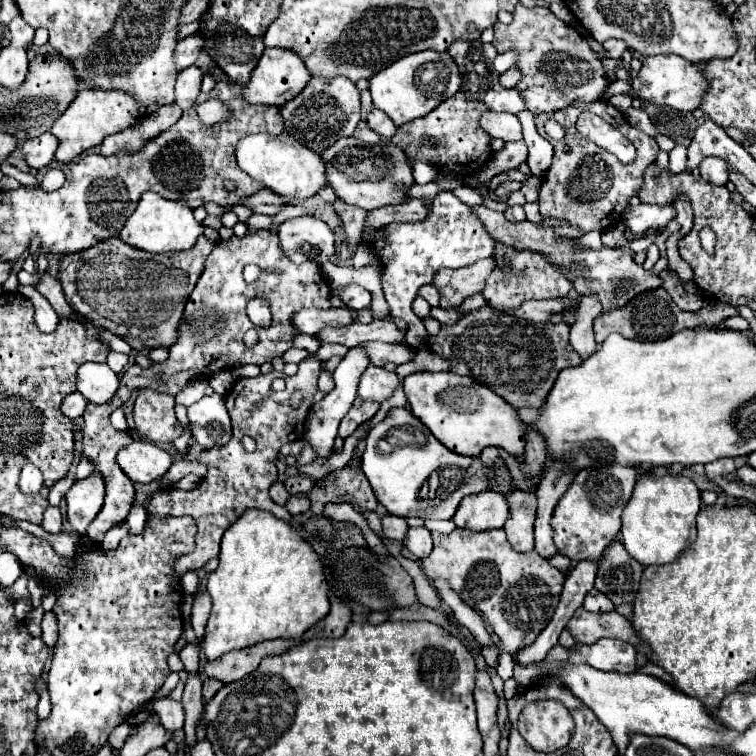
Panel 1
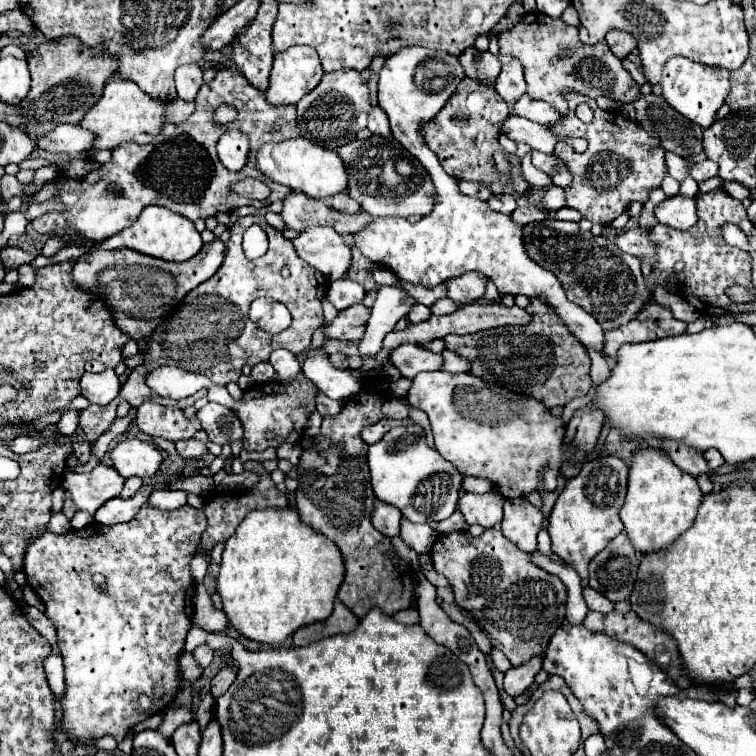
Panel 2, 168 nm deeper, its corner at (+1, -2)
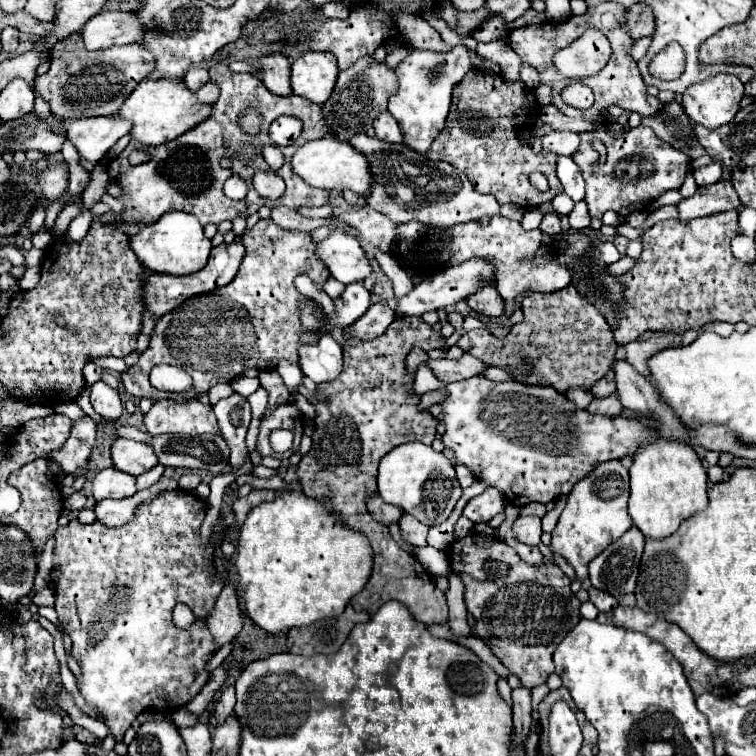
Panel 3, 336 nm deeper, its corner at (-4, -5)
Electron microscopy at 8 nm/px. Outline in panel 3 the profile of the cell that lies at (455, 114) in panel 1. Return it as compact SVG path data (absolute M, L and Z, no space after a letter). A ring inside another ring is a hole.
M471 69L465 79L455 87L453 91L453 99L457 99L457 113L451 113L447 117L445 129L435 137L431 151L429 151L429 159L431 161L445 161L453 167L457 167L459 171L463 171L471 185L475 187L475 191L479 193L491 193L501 205L503 203L513 203L519 207L527 207L527 209L535 209L545 201L551 201L557 193L561 193L561 183L555 175L555 161L557 155L549 153L549 151L541 151L539 155L535 155L529 147L521 147L519 145L519 131L531 125L531 119L537 115L537 111L533 111L533 115L529 117L529 103L525 103L525 95L527 95L527 87L523 83L517 85L505 85L501 77L493 77L493 75L485 75L485 71L477 71ZM533 171L541 171L547 181L549 181L549 191L541 193L537 191L531 181L529 175Z

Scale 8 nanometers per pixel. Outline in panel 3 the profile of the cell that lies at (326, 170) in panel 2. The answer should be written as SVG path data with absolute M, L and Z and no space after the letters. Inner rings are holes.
M331 137L307 141L305 145L301 145L295 151L291 167L293 167L293 173L299 175L311 187L327 189L327 191L351 189L353 193L359 193L365 197L369 193L369 183L371 183L369 165L365 163L365 157L361 153L357 153L357 149L353 149L349 143L341 143Z

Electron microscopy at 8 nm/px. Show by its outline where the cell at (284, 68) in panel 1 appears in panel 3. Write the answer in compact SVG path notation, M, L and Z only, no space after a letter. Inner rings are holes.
M309 51L291 65L291 89L311 103L325 103L337 79L337 59L325 51Z

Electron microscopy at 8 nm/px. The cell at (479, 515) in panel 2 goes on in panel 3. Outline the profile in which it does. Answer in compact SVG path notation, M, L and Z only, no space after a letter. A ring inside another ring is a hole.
M489 487L465 505L463 515L473 523L489 523L495 515L503 511L505 511L505 497L497 489Z

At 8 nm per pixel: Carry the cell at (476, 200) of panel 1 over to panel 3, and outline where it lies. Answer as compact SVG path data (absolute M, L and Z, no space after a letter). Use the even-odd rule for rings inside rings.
M547 213L547 215L543 217L539 229L541 229L545 235L559 235L559 233L561 233L561 223L559 223L557 213Z

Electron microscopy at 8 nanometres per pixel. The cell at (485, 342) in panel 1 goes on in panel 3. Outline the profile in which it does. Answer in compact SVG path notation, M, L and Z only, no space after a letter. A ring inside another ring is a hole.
M573 285L549 295L525 295L521 309L525 319L513 325L505 339L497 339L485 329L473 329L461 335L457 345L487 365L501 369L513 367L513 381L553 387L559 393L567 393L573 387L589 391L607 373L613 363L617 343L601 313L591 303L585 303Z

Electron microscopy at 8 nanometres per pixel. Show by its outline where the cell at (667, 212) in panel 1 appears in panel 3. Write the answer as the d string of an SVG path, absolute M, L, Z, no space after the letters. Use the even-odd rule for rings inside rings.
M721 179L709 187L699 187L695 195L683 199L677 205L677 211L679 211L677 219L687 223L695 217L705 217L705 215L713 215L729 209L739 209L739 207L741 207L741 201L733 183L727 179Z

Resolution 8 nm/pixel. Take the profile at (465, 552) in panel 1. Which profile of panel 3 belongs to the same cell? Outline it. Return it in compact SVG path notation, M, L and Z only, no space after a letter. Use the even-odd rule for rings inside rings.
M469 533L463 539L457 539L447 551L449 565L455 575L459 575L465 583L465 605L469 613L477 619L473 635L481 637L485 645L493 651L493 655L521 679L525 687L537 687L547 681L547 677L555 671L553 667L553 651L561 643L561 639L579 623L579 599L569 589L571 579L553 563L545 563L543 567L531 567L501 539L487 537L479 533Z

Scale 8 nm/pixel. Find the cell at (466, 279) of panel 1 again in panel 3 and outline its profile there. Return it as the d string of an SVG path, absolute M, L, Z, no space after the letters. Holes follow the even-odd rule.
M485 285L479 291L471 293L465 301L473 311L481 315L489 315L489 317L499 317L503 315L503 309L505 309L503 299L497 295L497 289L491 285Z

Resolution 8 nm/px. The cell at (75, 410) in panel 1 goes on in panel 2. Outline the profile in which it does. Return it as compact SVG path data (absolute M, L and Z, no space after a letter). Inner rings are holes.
M76 410L66 412L66 414L60 418L60 422L56 424L56 430L58 430L58 434L62 434L62 436L72 436L76 428L78 428L78 412L76 412Z

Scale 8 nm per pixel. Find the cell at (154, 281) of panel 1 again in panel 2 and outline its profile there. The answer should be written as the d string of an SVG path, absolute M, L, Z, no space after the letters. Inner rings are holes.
M216 238L210 244L204 244L200 254L186 262L166 262L132 250L96 250L80 256L72 268L74 284L82 290L98 294L106 306L114 312L116 326L124 330L132 340L148 340L152 328L172 312L172 308L198 284L210 280L220 264L224 262L226 244ZM156 294L164 296L162 310L156 308Z

